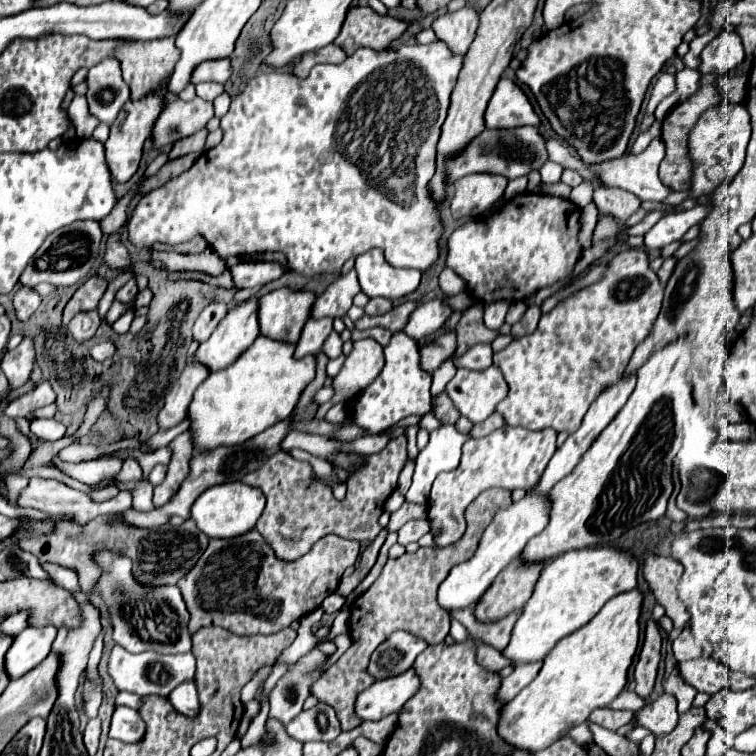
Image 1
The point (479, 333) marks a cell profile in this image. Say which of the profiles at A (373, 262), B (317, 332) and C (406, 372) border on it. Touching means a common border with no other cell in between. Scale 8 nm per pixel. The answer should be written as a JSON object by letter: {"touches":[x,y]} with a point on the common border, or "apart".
{"A":"apart","B":"apart","C":"apart"}

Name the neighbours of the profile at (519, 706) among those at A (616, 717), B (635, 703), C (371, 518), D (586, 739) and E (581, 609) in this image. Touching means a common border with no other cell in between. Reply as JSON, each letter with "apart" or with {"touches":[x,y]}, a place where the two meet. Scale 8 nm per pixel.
{"A":{"touches":[595,709]},"B":{"touches":[615,697]},"C":"apart","D":{"touches":[576,725]},"E":{"touches":[589,621]}}

